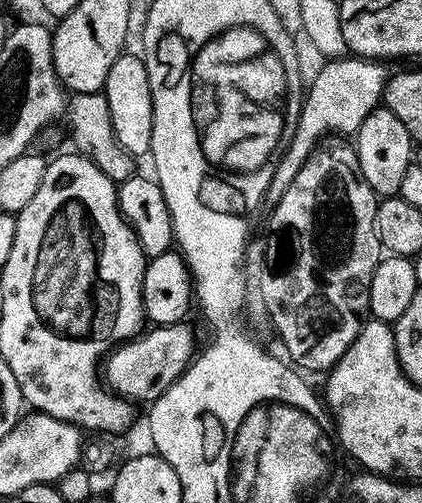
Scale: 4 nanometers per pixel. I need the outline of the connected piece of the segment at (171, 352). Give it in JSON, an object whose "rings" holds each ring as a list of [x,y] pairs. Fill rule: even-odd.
{"rings":[[[190,325],[161,326],[118,347],[106,359],[105,382],[119,397],[132,404],[154,404],[190,368],[197,354],[195,334]]]}

